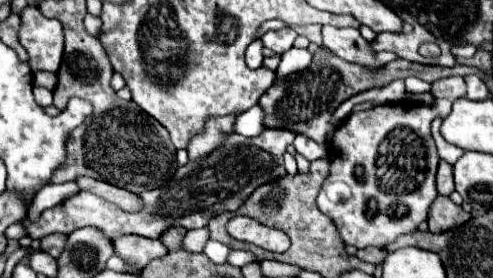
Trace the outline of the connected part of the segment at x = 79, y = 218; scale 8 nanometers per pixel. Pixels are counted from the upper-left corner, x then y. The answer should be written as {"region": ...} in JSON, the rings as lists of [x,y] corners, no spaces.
{"region":[[[267,129],[257,137],[241,137],[237,133],[231,133],[207,157],[189,161],[187,165],[179,167],[173,179],[163,187],[139,193],[143,207],[135,213],[127,213],[115,203],[101,199],[89,191],[79,191],[63,203],[45,209],[37,221],[25,219],[25,233],[31,239],[43,239],[51,233],[69,235],[81,227],[97,227],[107,239],[119,235],[161,239],[161,235],[171,227],[181,225],[185,229],[201,229],[211,217],[223,211],[237,211],[259,185],[283,177],[287,173],[283,167],[283,153],[293,139],[295,133],[289,133],[285,129]]]}

